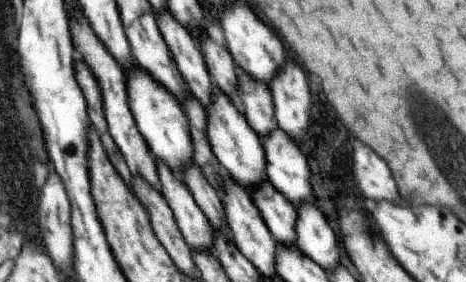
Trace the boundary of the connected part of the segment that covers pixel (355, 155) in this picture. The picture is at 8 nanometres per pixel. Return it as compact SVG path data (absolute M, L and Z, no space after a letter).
M354 142L352 146L352 174L362 196L398 204L400 196L396 194L396 186L388 172L388 166L362 142Z

